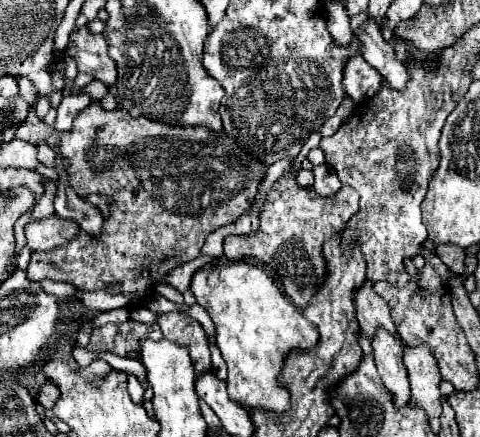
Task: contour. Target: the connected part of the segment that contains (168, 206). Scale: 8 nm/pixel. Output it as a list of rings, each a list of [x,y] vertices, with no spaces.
[[[98,102],[86,106],[70,132],[56,132],[44,120],[30,110],[28,120],[16,128],[16,138],[38,144],[48,142],[56,152],[62,154],[68,164],[70,184],[78,196],[102,194],[110,198],[110,216],[102,222],[98,236],[78,236],[58,250],[46,250],[46,254],[32,254],[26,268],[26,276],[34,282],[44,278],[56,282],[68,282],[78,286],[82,292],[106,290],[108,284],[120,284],[122,294],[130,296],[128,310],[142,308],[142,302],[154,294],[156,284],[166,282],[166,274],[190,260],[194,260],[208,234],[214,230],[234,224],[244,212],[254,206],[258,188],[266,176],[262,160],[244,152],[226,132],[214,134],[206,126],[168,126],[144,116],[132,118],[126,110],[104,110]]]

